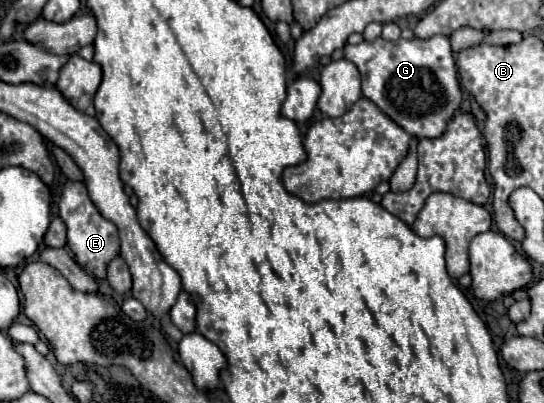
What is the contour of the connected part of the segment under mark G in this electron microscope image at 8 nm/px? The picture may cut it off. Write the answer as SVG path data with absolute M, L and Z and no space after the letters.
M446 35L396 41L378 37L358 45L344 45L344 59L358 67L362 75L362 95L376 103L388 119L398 123L408 135L416 139L438 139L444 135L448 123L462 107L458 69L450 47L450 37Z

